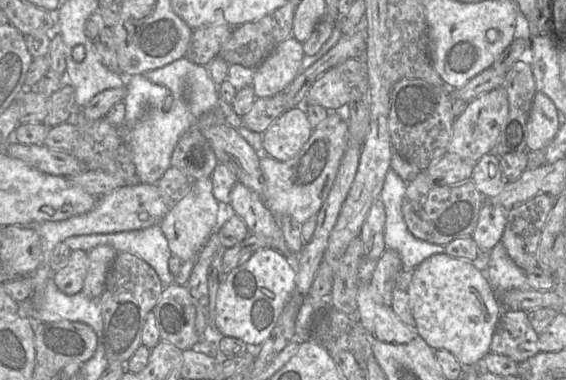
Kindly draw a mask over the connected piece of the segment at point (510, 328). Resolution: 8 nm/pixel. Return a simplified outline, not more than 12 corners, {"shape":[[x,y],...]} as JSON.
{"shape":[[502,310],[490,352],[517,363],[539,352],[526,311]]}

